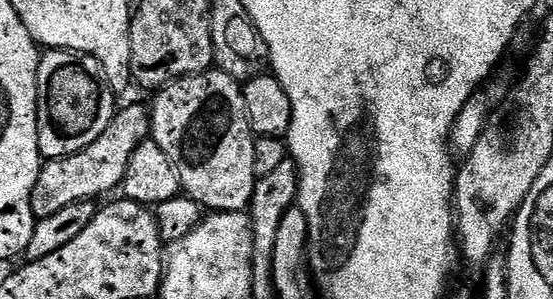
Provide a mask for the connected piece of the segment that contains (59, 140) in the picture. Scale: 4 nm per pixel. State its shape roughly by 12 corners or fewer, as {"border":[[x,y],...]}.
{"border":[[92,55],[39,60],[39,151],[93,145],[117,110]]}

